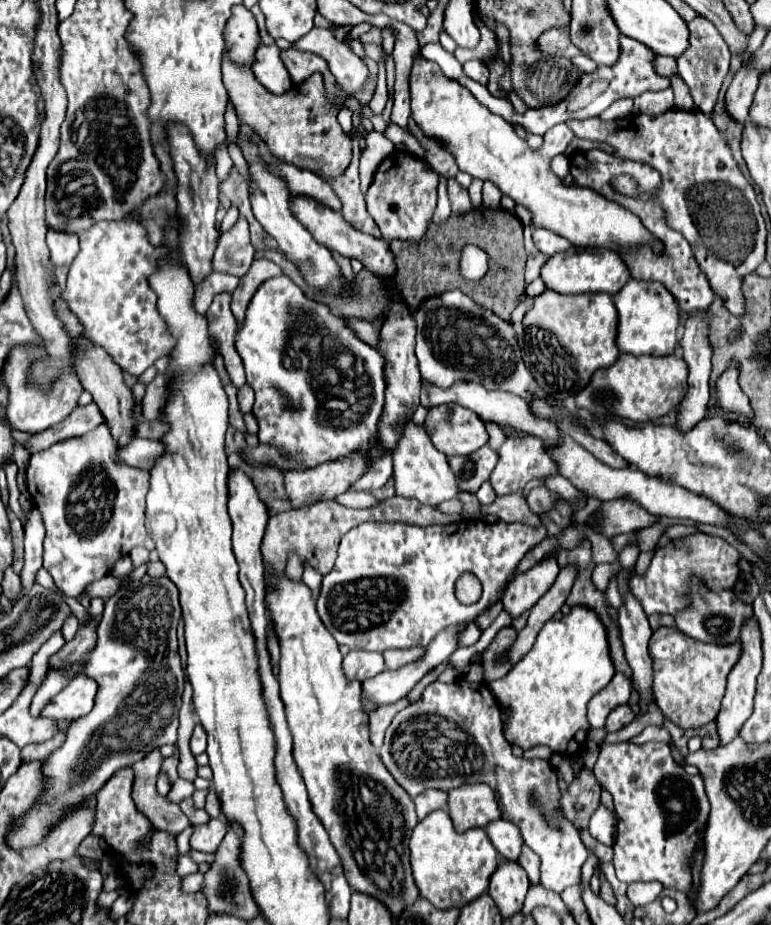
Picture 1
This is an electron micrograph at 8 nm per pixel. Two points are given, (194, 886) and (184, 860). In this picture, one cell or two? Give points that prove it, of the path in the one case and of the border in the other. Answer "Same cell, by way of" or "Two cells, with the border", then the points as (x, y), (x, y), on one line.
Two cells, with the border (181, 878), (187, 876), (188, 874), (199, 872)

